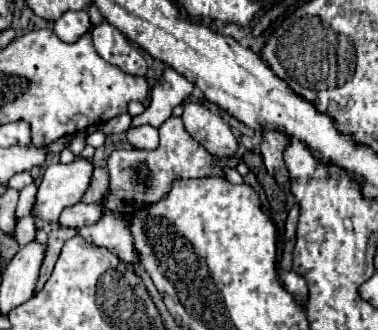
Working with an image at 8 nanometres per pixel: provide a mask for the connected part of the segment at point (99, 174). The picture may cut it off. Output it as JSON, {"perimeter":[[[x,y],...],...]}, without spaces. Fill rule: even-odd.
{"perimeter":[[[96,167],[94,175],[92,175],[92,183],[90,183],[88,191],[84,193],[82,201],[98,205],[98,203],[102,203],[106,193],[108,193],[108,173],[104,167]]]}

